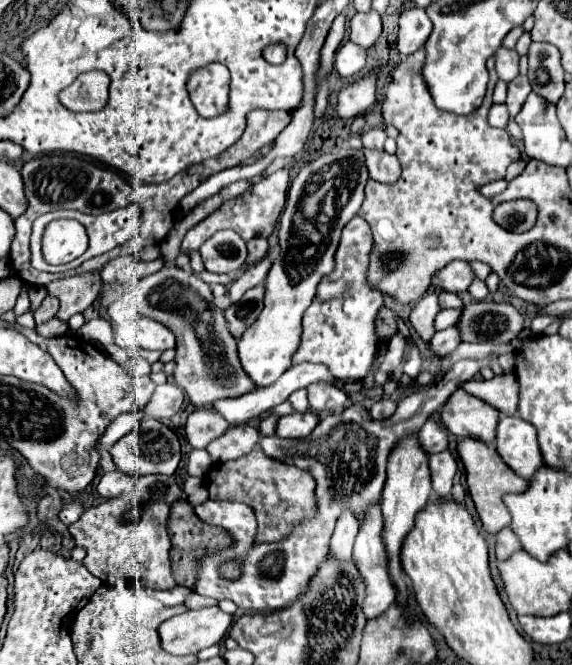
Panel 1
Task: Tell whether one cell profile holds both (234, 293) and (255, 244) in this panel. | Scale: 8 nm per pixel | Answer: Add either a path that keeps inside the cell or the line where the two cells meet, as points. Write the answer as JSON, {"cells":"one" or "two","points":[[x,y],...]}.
{"cells":"two","points":[[246,266],[254,265],[255,263],[262,261],[266,256],[270,254]]}

